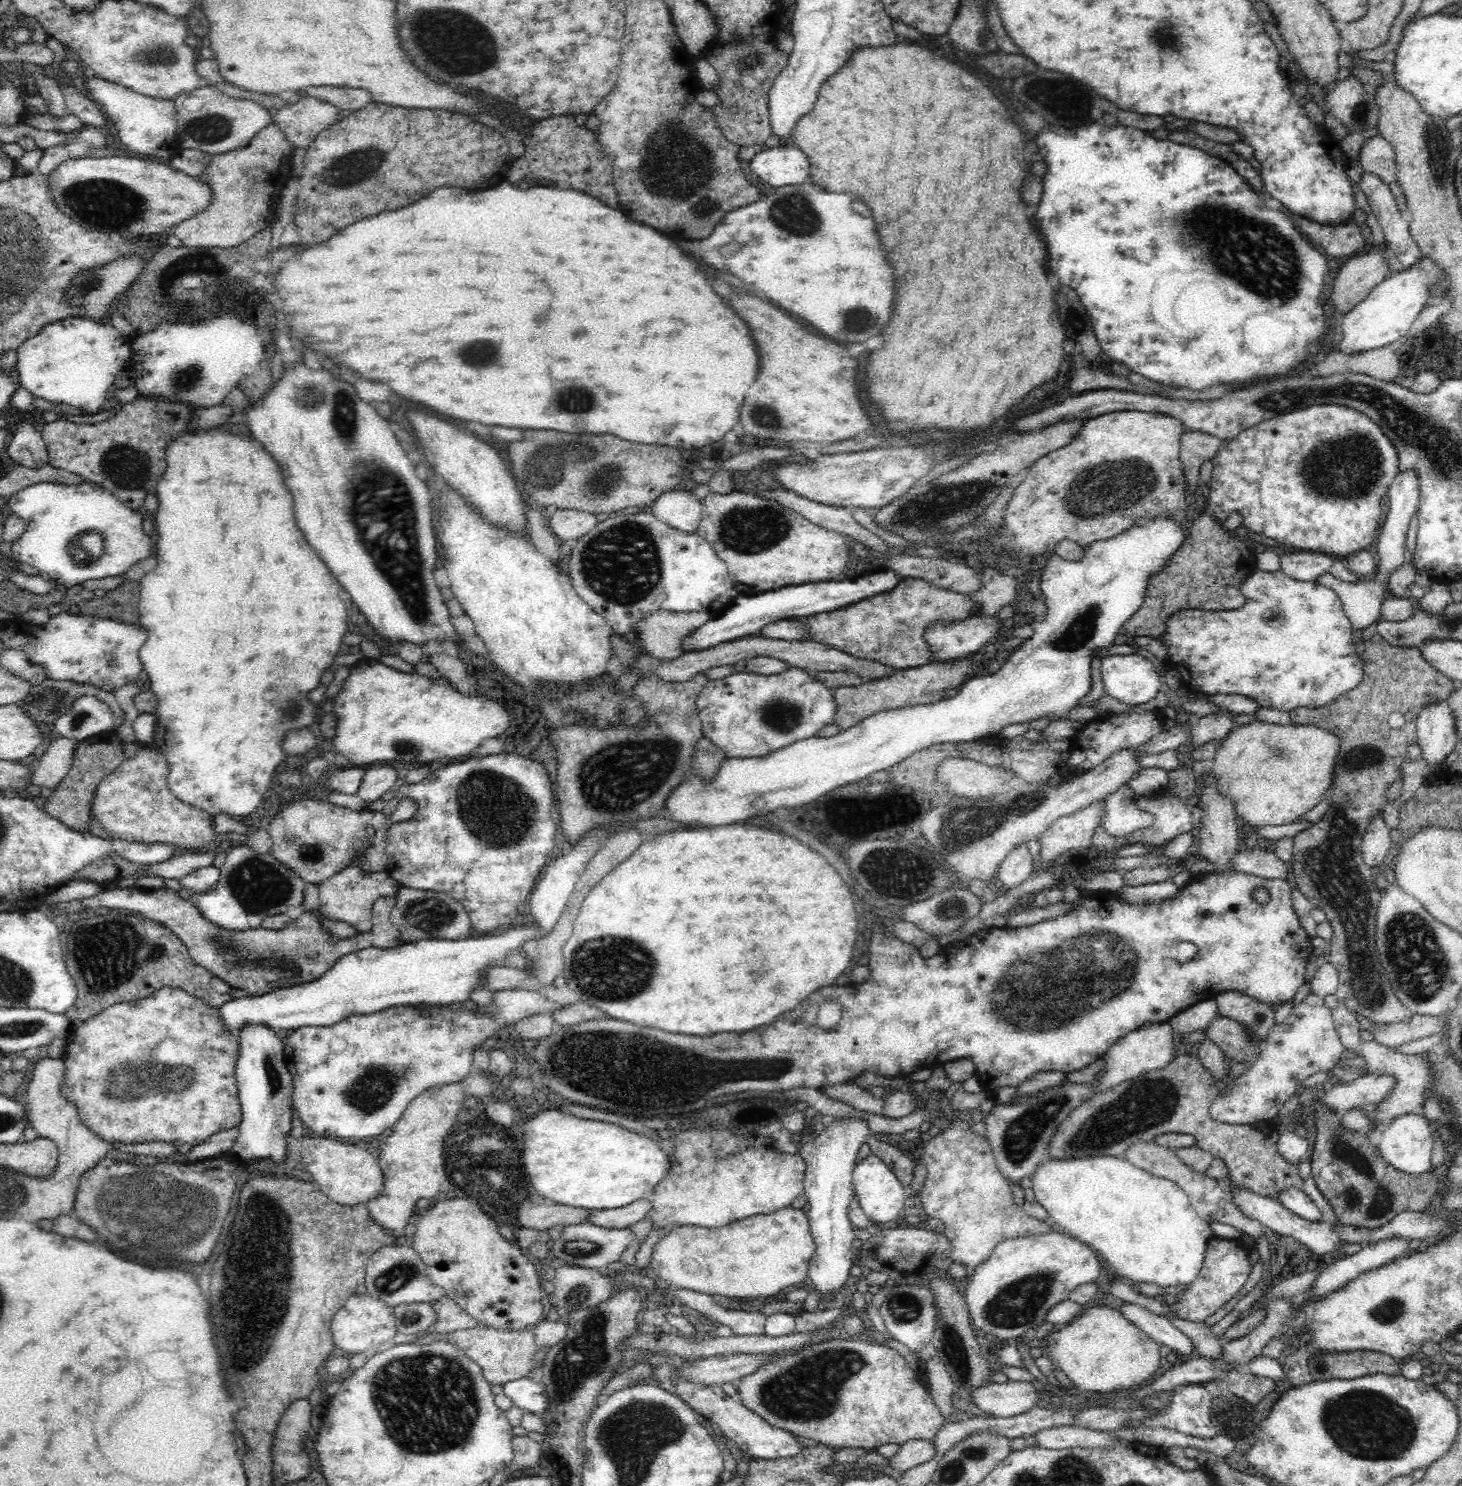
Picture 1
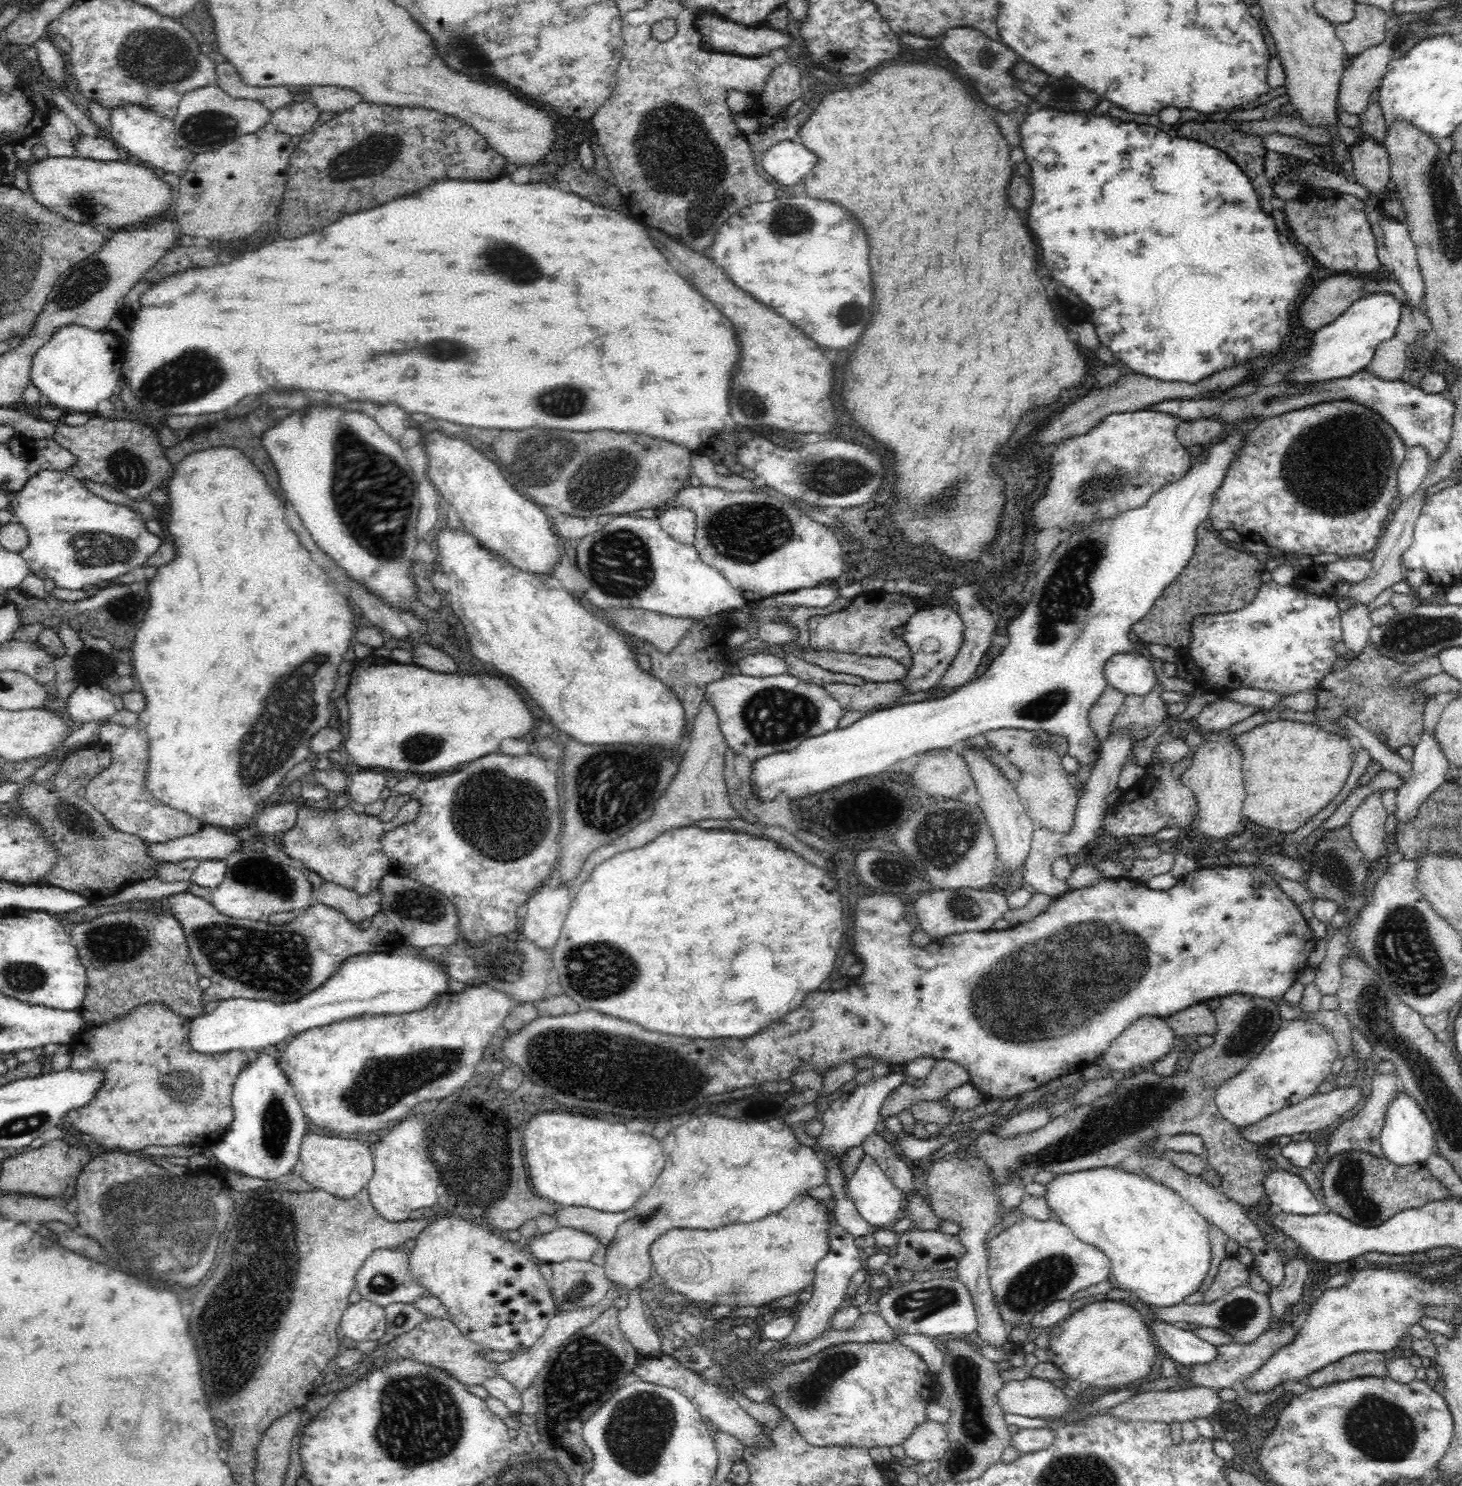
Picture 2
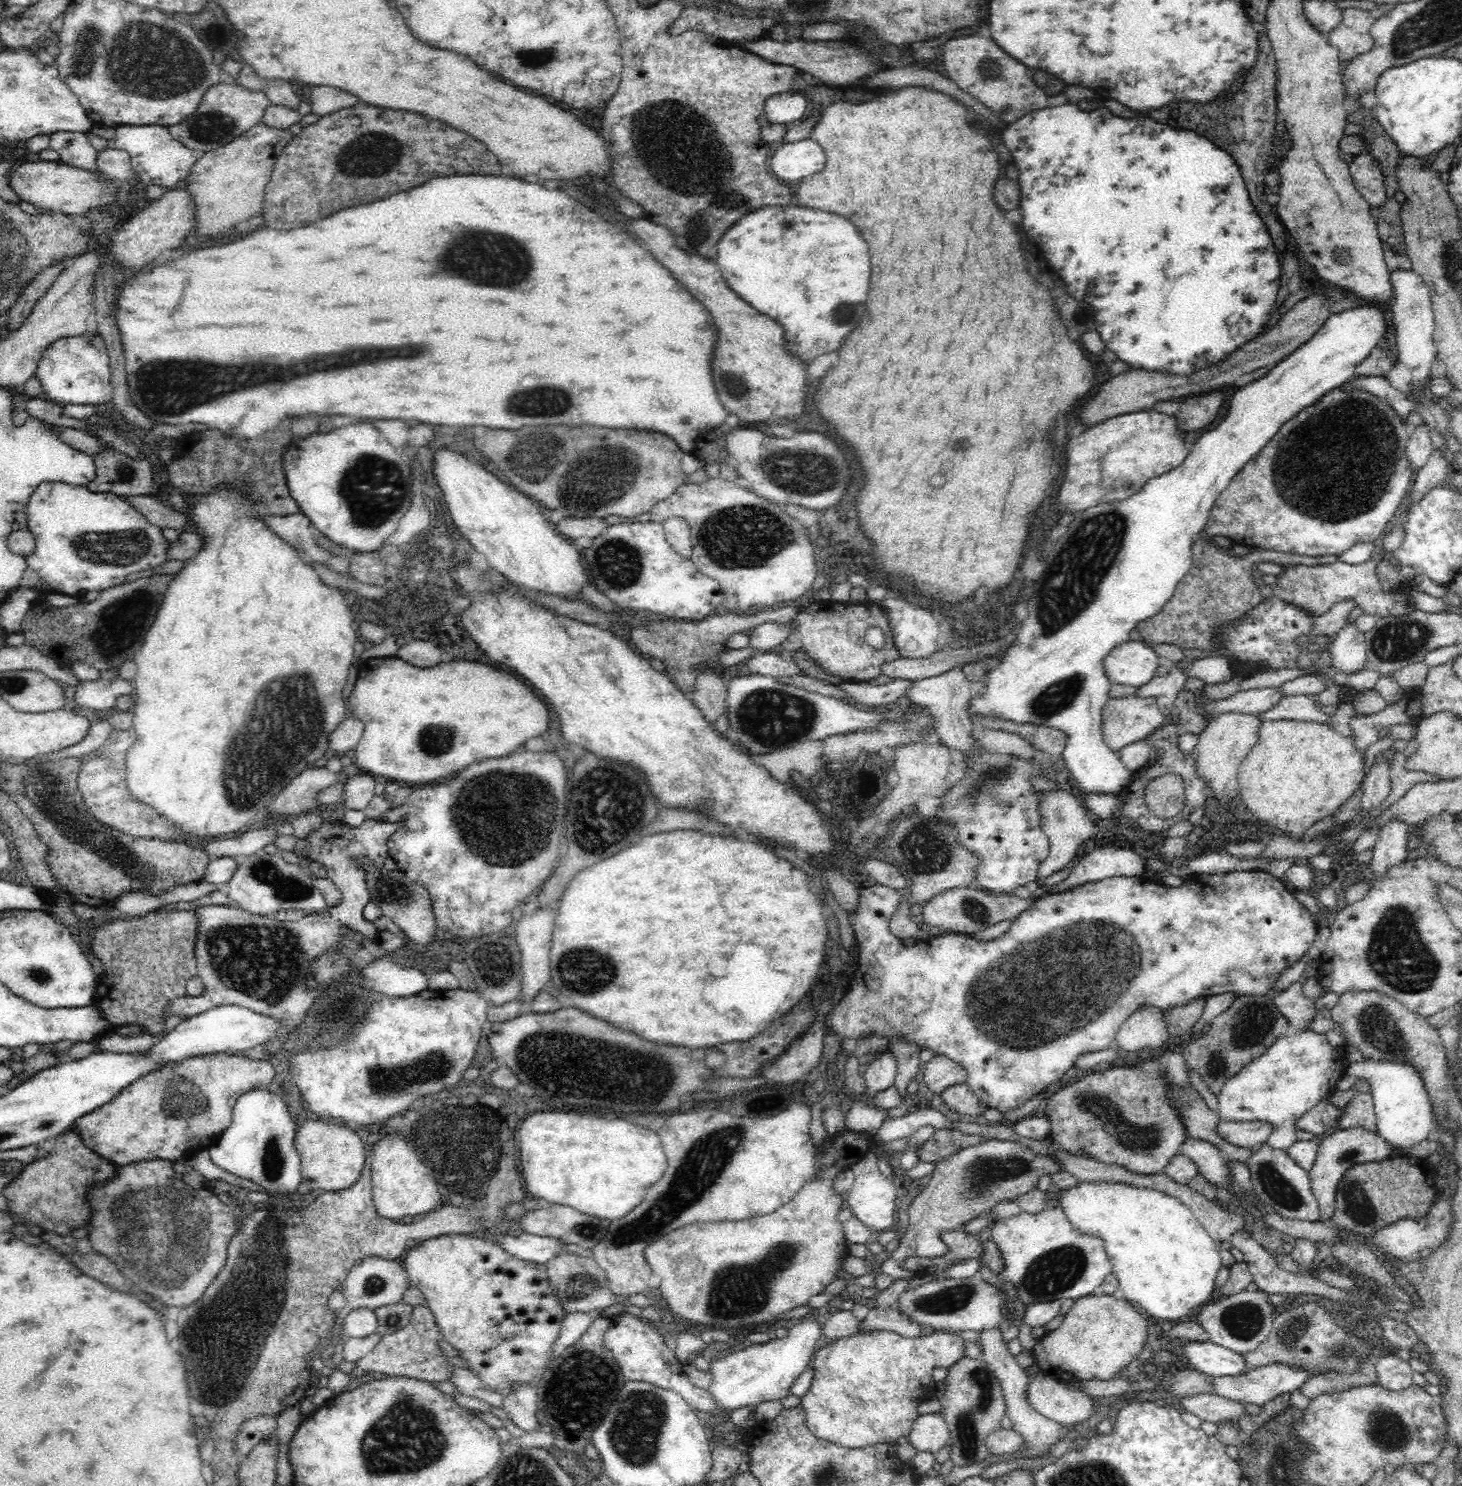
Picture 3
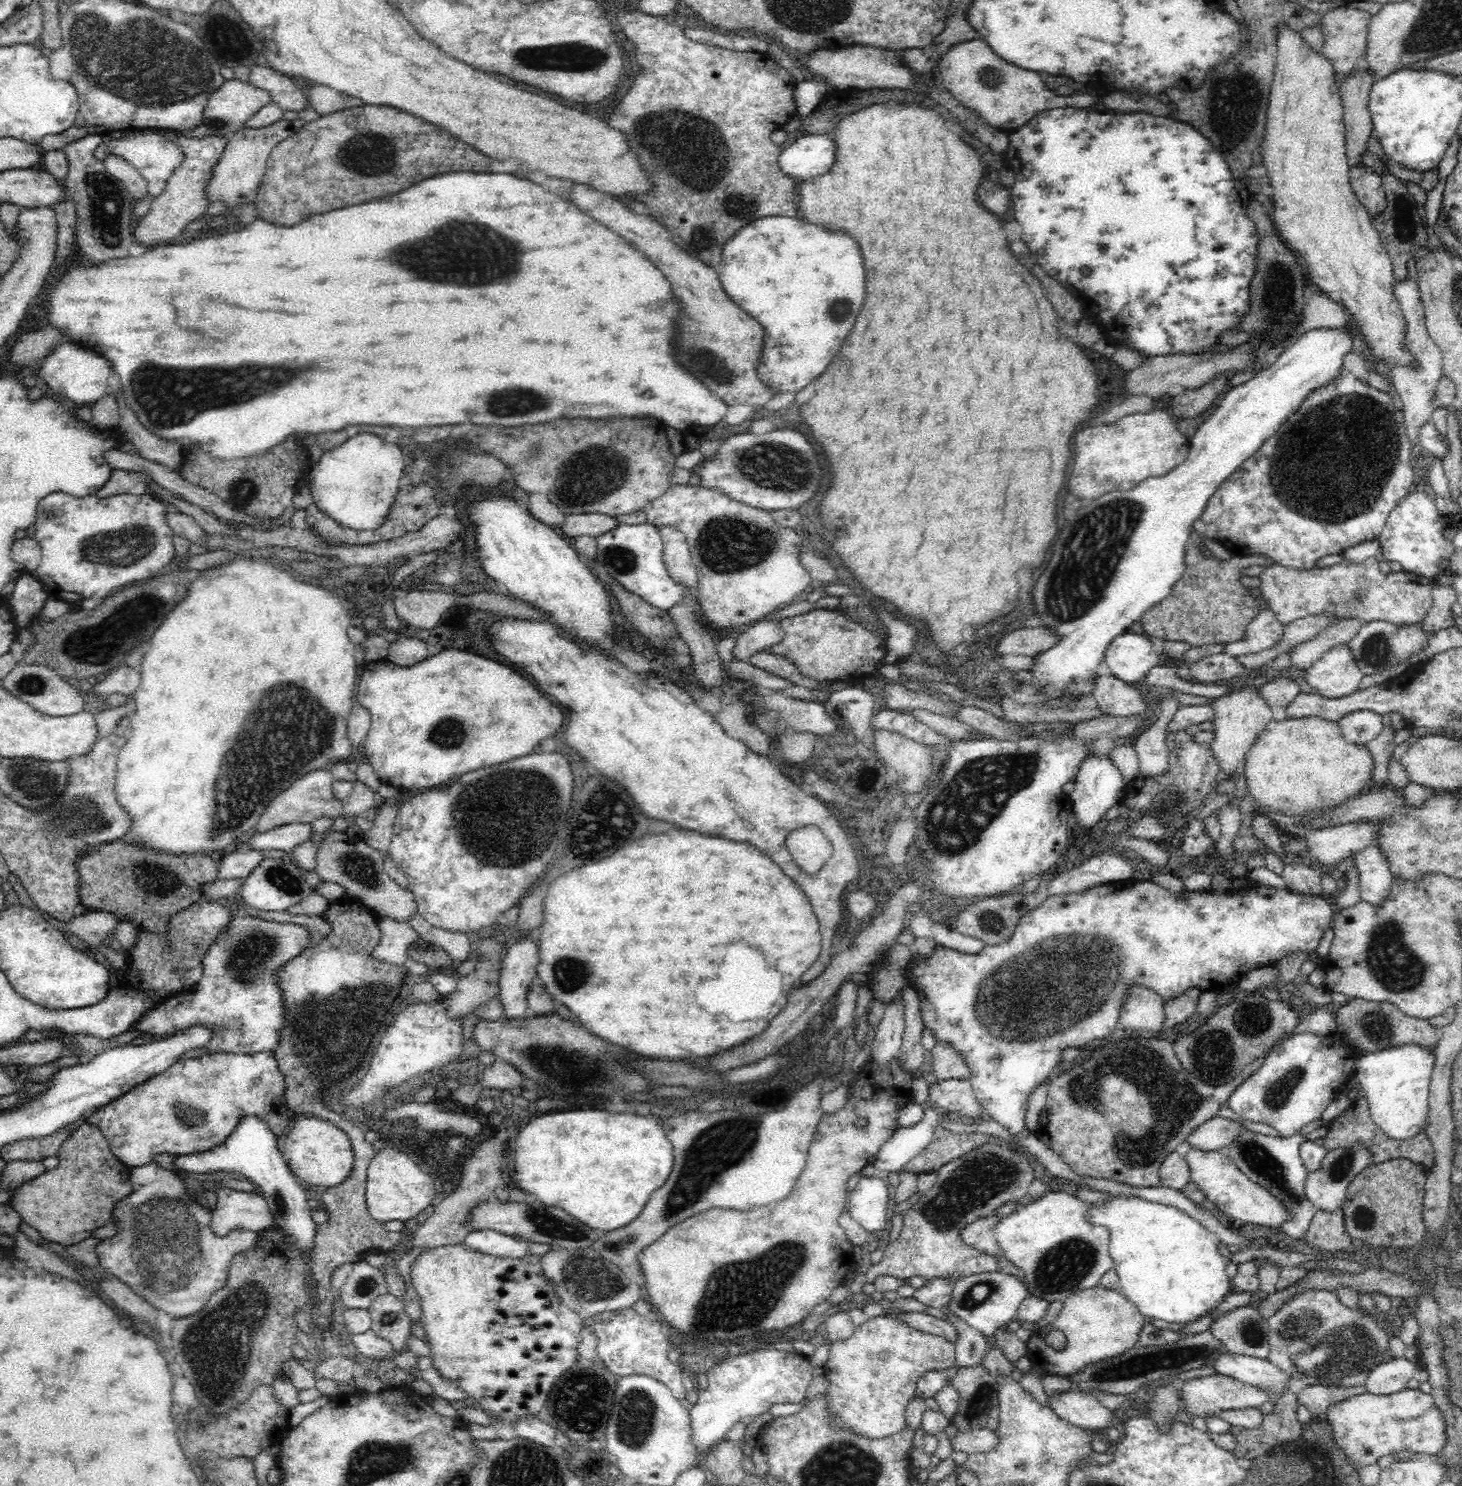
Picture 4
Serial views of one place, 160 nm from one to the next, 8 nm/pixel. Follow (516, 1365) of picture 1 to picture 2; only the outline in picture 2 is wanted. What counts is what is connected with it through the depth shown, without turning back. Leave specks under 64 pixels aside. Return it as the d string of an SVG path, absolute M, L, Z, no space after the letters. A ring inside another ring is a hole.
M426 1319L422 1324L414 1327L414 1330L398 1335L395 1340L390 1341L388 1346L390 1346L388 1348L390 1352L372 1366L378 1367L379 1365L384 1365L387 1359L388 1361L404 1358L412 1359L426 1365L434 1365L436 1368L442 1369L448 1374L454 1374L454 1377L458 1381L468 1386L484 1386L484 1382L489 1378L500 1376L498 1374L498 1366L500 1366L500 1363L489 1362L480 1356L483 1351L490 1352L491 1350L477 1344L477 1342L469 1340L448 1319Z

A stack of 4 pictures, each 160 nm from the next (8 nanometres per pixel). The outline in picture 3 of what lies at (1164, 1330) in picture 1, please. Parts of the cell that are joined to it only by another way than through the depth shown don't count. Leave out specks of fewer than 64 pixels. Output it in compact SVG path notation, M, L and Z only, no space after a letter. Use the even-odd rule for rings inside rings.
M1183 1340L1180 1347L1182 1356L1191 1369L1210 1377L1239 1376L1247 1372L1243 1355L1226 1349L1210 1340L1192 1342Z

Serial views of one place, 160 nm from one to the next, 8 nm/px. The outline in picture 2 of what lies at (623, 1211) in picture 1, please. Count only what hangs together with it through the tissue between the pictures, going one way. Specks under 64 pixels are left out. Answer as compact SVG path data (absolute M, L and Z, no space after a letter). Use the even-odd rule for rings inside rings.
M579 1206L562 1208L554 1215L560 1227L583 1230L606 1245L613 1240L618 1227L627 1219L626 1211L603 1212Z

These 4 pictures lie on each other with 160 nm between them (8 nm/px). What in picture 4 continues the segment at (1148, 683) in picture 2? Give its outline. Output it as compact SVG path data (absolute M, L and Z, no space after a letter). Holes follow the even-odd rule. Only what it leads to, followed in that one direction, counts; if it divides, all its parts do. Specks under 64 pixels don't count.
M1129 630L1112 639L1103 661L1114 677L1134 685L1144 681L1148 672L1158 666L1158 656L1148 636Z

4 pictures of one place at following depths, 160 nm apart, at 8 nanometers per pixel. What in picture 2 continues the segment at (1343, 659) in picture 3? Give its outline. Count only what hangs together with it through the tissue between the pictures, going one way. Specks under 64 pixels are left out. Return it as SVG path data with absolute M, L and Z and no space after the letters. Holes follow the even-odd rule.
M1356 602L1350 604L1341 614L1343 639L1353 656L1362 652L1369 640L1370 629L1374 626L1370 613L1368 605Z

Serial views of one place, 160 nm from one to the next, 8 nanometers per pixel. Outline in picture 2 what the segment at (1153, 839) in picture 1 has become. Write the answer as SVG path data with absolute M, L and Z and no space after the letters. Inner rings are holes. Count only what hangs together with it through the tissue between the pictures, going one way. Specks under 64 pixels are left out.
M1189 754L1177 763L1151 763L1142 780L1138 781L1124 794L1122 804L1116 802L1106 811L1102 830L1108 835L1120 837L1150 836L1163 828L1184 830L1197 817L1198 807L1192 791L1180 783L1181 774L1192 764L1193 755Z

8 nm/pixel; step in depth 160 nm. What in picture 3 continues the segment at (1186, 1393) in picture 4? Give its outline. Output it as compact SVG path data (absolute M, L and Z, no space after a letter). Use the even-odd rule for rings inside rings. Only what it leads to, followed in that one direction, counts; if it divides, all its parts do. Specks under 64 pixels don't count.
M1273 1363L1272 1365L1247 1371L1239 1376L1214 1377L1212 1384L1214 1384L1216 1395L1220 1395L1220 1397L1228 1399L1228 1401L1240 1403L1241 1405L1246 1402L1262 1406L1264 1403L1272 1401L1275 1397L1280 1397L1282 1394L1298 1392L1310 1377L1312 1375L1308 1371L1292 1369L1292 1367L1280 1365L1280 1363Z

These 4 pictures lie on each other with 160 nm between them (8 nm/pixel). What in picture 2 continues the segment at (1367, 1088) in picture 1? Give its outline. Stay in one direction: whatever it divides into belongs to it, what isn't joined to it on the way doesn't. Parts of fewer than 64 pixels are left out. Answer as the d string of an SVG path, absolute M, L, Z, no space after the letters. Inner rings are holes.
M1350 1084L1348 1087L1334 1088L1329 1092L1312 1095L1298 1102L1298 1104L1288 1106L1288 1108L1267 1115L1266 1118L1259 1120L1256 1124L1243 1127L1241 1136L1249 1142L1263 1144L1270 1143L1275 1137L1284 1135L1291 1137L1293 1134L1298 1134L1298 1132L1312 1133L1314 1130L1323 1130L1340 1118L1340 1116L1346 1114L1348 1110L1354 1108L1359 1102L1366 1102L1366 1098L1362 1093L1362 1089L1353 1084Z

